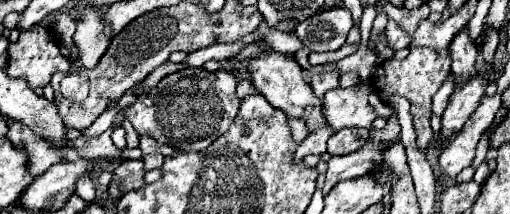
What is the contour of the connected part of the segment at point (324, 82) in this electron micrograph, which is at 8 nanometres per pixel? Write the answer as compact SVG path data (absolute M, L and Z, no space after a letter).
M330 72L330 74L316 74L316 76L312 76L310 86L312 86L314 94L316 94L318 98L322 98L322 94L326 94L328 90L338 88L338 76L340 76L338 72Z

